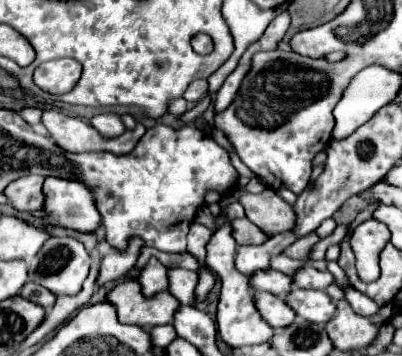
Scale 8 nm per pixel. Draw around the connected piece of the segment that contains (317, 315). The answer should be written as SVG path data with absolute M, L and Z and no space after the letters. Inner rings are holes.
M293 287L285 299L297 317L303 317L305 321L311 321L311 323L327 323L335 313L335 305L325 291Z

